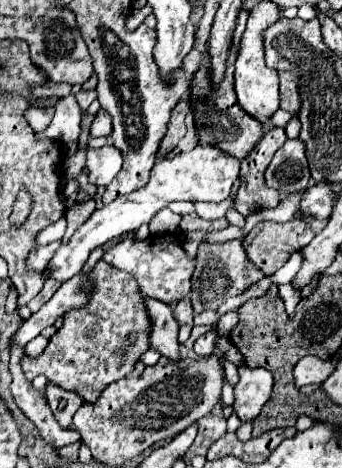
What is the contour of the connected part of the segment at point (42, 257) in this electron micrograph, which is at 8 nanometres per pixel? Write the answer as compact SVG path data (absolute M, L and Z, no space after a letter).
M55 241L55 243L49 243L45 247L35 247L33 253L29 255L29 269L35 269L35 271L43 271L43 267L47 267L49 263L49 257L57 251L57 247L61 245L61 241Z

